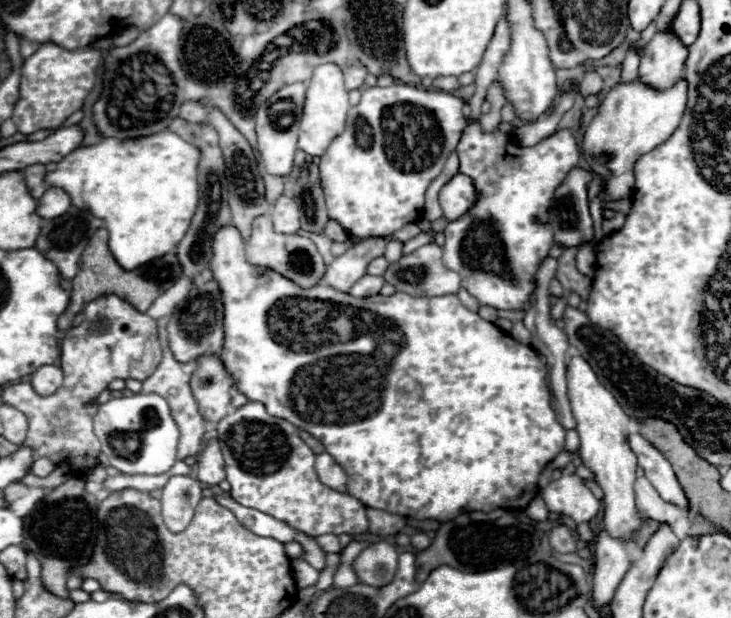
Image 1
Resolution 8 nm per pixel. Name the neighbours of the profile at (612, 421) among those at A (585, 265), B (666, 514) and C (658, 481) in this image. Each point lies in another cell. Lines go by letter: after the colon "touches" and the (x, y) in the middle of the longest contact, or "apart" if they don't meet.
A: apart
B: touches (634, 499)
C: touches (633, 449)

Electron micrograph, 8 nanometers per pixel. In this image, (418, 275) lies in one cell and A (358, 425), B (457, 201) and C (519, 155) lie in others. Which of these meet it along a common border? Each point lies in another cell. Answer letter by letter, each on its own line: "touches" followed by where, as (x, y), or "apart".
A: touches (447, 293)
B: apart
C: touches (451, 269)

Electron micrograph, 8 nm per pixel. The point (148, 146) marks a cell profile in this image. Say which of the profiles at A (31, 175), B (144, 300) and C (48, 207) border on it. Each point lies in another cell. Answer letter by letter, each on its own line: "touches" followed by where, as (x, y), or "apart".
A: touches (42, 179)
B: touches (119, 263)
C: touches (63, 191)

